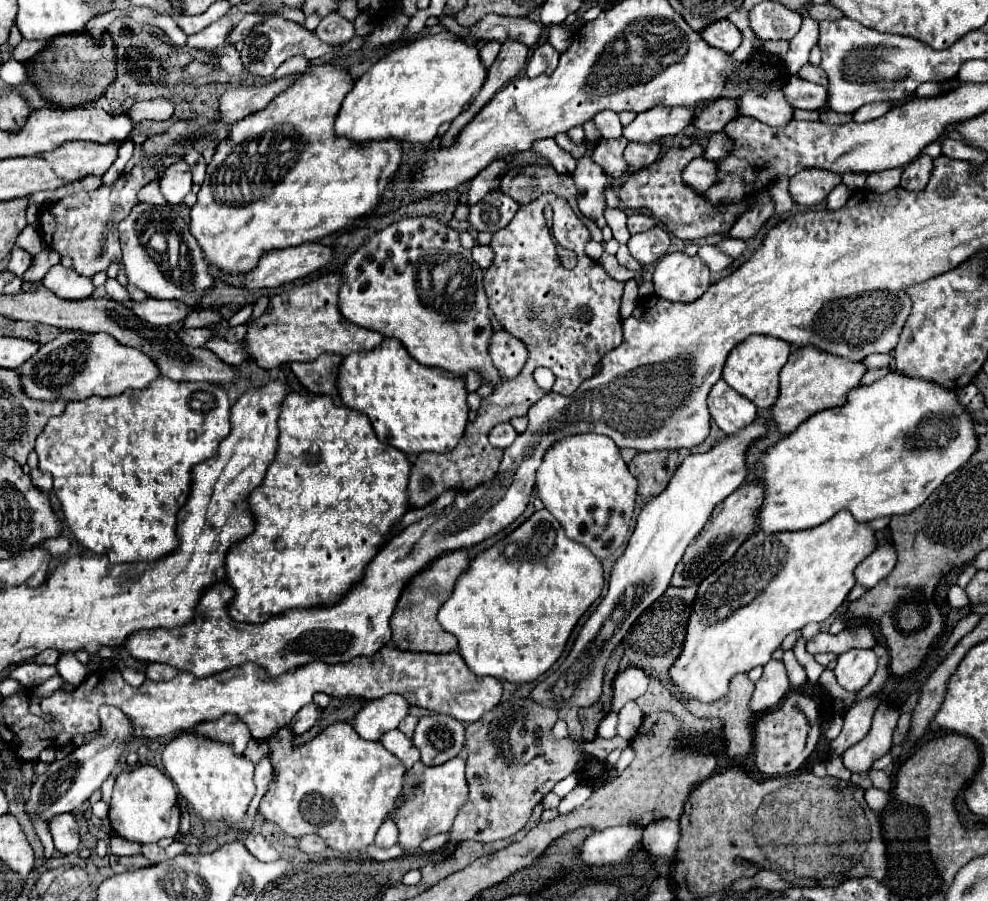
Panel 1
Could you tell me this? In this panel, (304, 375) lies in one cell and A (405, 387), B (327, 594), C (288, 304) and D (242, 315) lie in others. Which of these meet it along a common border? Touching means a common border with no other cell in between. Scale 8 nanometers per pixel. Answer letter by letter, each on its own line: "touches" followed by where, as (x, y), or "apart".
A: touches (336, 385)
B: touches (325, 395)
C: touches (317, 357)
D: apart

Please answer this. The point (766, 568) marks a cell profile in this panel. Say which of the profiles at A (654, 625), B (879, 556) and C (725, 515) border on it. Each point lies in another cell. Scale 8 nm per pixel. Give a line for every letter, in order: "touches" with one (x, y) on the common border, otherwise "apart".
A: touches (683, 636)
B: touches (860, 562)
C: touches (729, 559)

